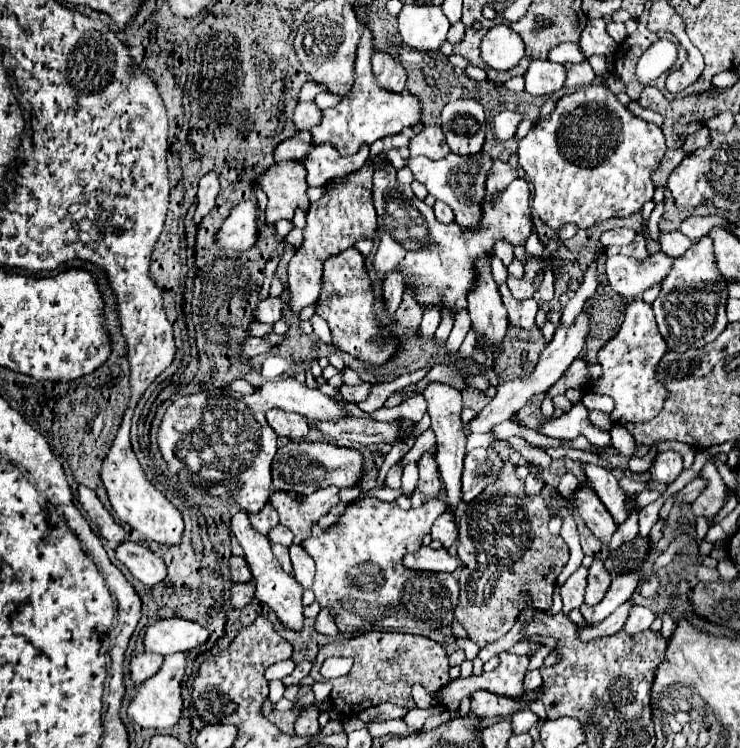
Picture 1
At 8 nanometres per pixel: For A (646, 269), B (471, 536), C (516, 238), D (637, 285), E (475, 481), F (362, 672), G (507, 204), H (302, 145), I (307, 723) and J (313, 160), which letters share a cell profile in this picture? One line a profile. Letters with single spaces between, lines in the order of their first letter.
A D
B
C G
E
F
H
I
J

